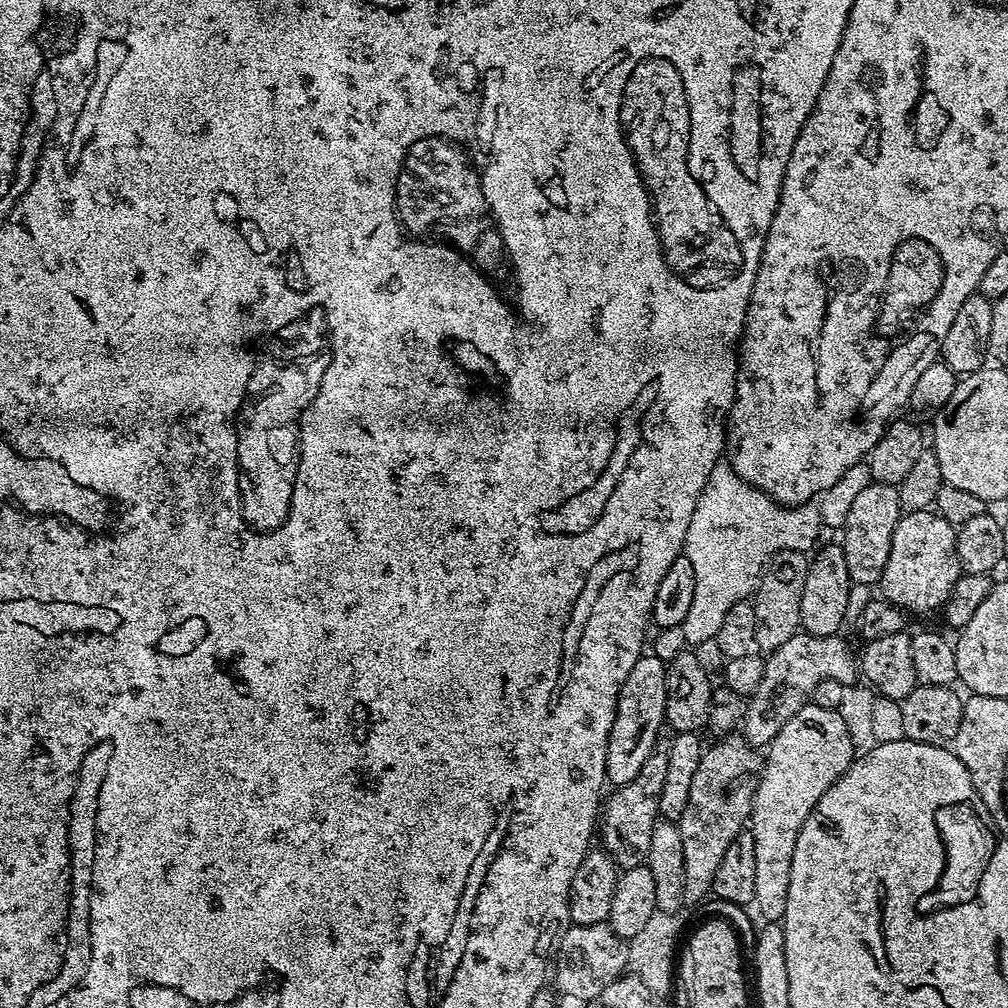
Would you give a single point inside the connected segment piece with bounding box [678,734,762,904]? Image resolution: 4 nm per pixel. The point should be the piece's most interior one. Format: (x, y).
(720, 806)

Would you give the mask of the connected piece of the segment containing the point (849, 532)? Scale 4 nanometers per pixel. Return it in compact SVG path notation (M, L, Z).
M870 482L858 493L840 529L840 545L845 555L846 570L851 583L872 586L880 578L889 557L893 531L901 518L899 489L892 484Z

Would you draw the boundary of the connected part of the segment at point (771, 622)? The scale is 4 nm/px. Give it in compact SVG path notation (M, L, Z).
M778 550L767 562L760 574L760 581L751 597L754 610L755 647L767 654L778 650L782 642L790 642L790 638L801 631L800 606L802 604L802 586L808 573L809 557L794 550Z

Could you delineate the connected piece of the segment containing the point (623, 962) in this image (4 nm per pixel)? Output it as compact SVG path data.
M607 923L595 924L594 926L582 926L581 924L572 924L563 929L562 935L558 941L558 947L554 952L554 972L556 968L556 986L555 991L561 996L573 996L576 1000L587 1002L593 1000L606 986L625 975L628 968L628 945L614 934L614 930L609 928Z

